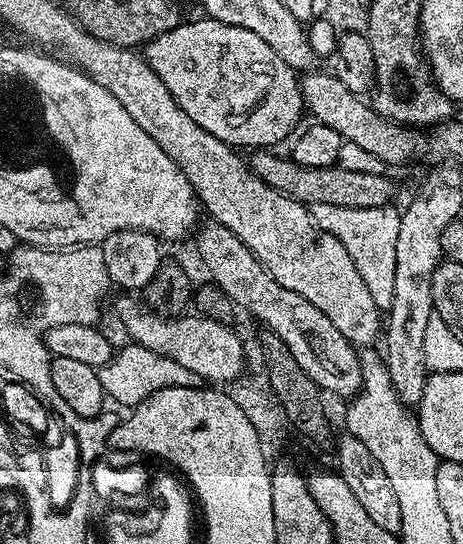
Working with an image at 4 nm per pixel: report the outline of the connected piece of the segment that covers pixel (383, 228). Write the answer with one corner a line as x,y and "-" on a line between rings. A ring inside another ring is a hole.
314,204
310,209
312,221
323,233
334,236
350,252
354,268
366,283
370,297
381,312
394,304
394,247
398,241
401,211
389,204
378,208
338,208
338,204

